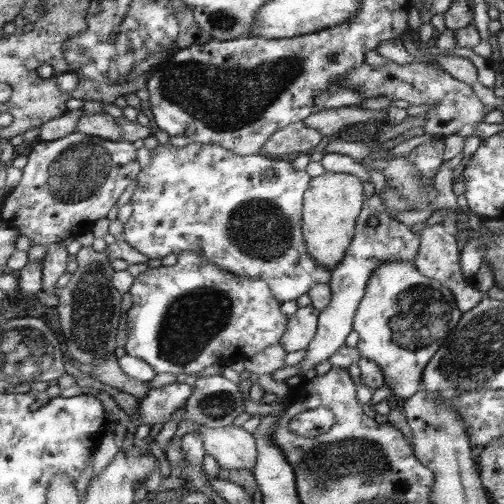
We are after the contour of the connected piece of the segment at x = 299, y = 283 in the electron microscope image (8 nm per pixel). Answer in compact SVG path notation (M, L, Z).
M193 143L188 146L172 146L169 144L158 144L152 152L152 162L140 172L138 186L130 198L132 205L132 216L124 224L124 240L138 252L145 254L148 258L162 259L168 254L179 255L184 251L194 251L203 254L208 260L211 260L218 268L226 272L232 272L236 276L246 276L254 280L264 280L270 290L274 293L276 300L281 303L288 300L297 300L302 295L306 295L316 284L326 283L329 285L331 280L331 270L324 268L317 263L308 252L307 243L303 235L303 200L308 188L311 186L312 178L304 170L296 170L292 167L292 161L275 160L262 154L252 154L248 156L238 156L228 149L224 149L214 144Z

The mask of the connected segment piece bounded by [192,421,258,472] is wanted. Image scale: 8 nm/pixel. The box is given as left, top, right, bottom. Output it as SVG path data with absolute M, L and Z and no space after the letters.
M192 421L196 426L199 426L195 433L200 433L203 436L204 444L206 445L207 454L211 454L218 461L221 468L226 470L249 470L253 472L256 466L258 456L256 441L254 434L248 433L242 427L224 427L219 430L204 427L196 421Z

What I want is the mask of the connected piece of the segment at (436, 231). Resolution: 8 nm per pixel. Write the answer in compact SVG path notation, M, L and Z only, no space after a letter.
M440 223L425 227L420 231L419 236L421 244L418 255L413 260L416 269L423 276L430 278L430 280L438 280L444 288L450 289L454 293L457 307L462 313L472 310L485 296L480 290L476 290L469 280L464 279L459 261L461 254L458 251L458 240L455 235Z

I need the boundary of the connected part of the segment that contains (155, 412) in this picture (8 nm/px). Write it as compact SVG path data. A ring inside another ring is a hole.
M193 381L174 383L160 388L151 388L144 398L139 400L138 415L142 417L144 425L159 426L163 418L170 417L174 410L185 406L185 400L192 394Z

